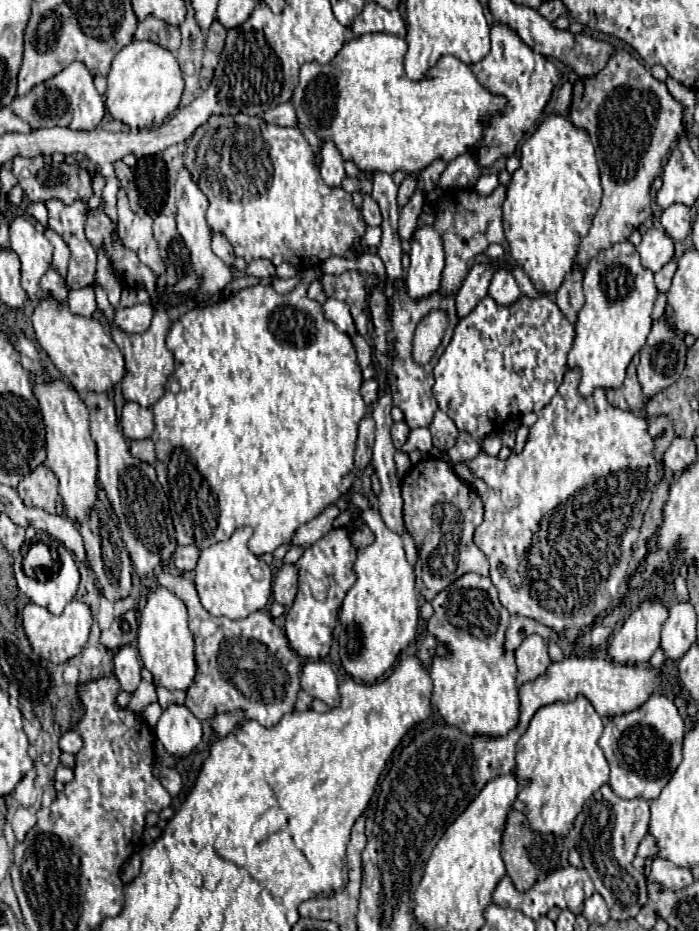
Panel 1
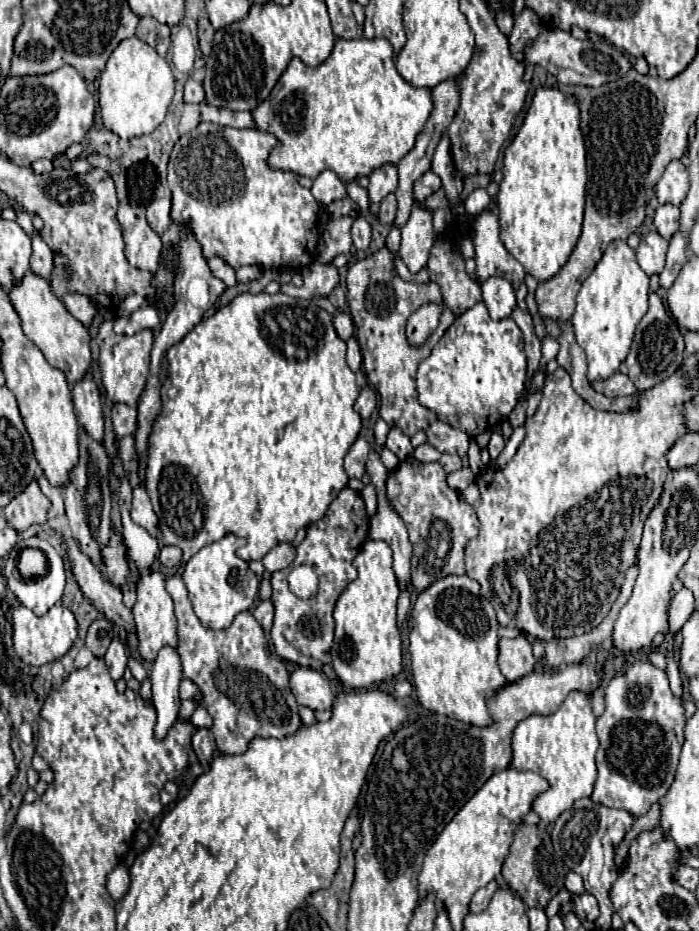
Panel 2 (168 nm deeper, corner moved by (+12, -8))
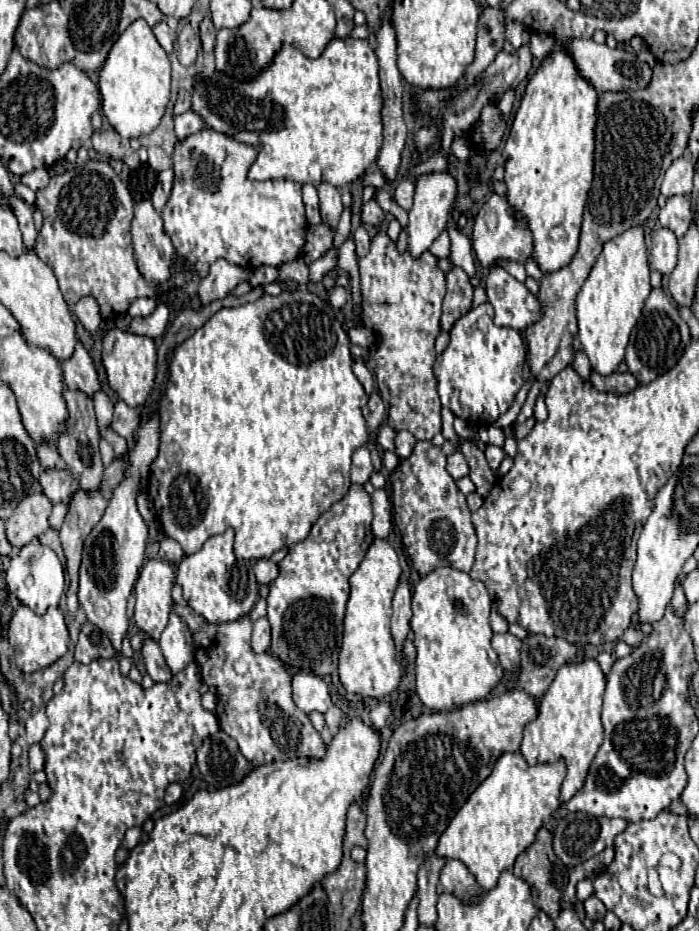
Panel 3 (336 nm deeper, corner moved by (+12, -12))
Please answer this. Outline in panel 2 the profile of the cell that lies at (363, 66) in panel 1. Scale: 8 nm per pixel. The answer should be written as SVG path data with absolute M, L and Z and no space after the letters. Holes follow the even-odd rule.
M336 39L332 55L318 67L306 67L298 57L292 57L288 69L274 85L268 101L262 101L252 119L256 129L264 131L264 109L270 113L266 131L272 133L278 143L268 155L268 167L280 171L292 171L316 179L322 171L334 171L340 181L348 183L354 177L370 175L384 163L398 163L412 147L432 111L432 95L426 87L408 85L400 73L396 73L392 61L392 45L386 39Z

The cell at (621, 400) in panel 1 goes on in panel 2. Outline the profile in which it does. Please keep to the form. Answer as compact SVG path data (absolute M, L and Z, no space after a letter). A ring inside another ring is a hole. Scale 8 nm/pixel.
M616 371L612 377L608 377L608 381L594 381L592 387L600 393L604 393L606 397L620 397L620 395L634 395L636 387L630 381L628 375L622 375L620 371Z

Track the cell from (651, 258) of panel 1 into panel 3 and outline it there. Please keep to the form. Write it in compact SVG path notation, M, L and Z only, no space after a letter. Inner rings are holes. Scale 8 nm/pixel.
M658 227L652 235L652 249L648 259L650 269L660 271L662 275L672 273L672 269L676 267L676 245L676 235L664 227Z

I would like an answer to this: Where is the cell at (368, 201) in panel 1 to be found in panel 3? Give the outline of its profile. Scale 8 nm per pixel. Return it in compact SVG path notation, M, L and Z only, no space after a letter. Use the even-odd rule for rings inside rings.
M362 225L354 233L354 241L356 241L356 255L358 257L368 253L368 249L370 249L370 235L368 235L368 231Z

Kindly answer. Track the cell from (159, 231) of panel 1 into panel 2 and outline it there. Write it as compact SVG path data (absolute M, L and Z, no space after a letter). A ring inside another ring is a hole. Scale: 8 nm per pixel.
M160 197L160 199L154 199L150 205L148 205L148 211L146 211L146 217L148 217L148 223L150 227L156 231L156 233L164 233L168 227L170 227L170 197Z

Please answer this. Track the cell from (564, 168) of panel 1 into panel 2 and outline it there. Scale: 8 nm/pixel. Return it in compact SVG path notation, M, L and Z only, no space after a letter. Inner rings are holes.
M538 87L532 103L526 111L524 123L516 137L504 151L504 181L498 193L498 215L502 227L502 241L506 249L522 263L526 273L534 275L538 281L554 277L562 265L568 261L580 231L586 199L586 149L580 131L580 107L576 97L560 91L558 87Z

